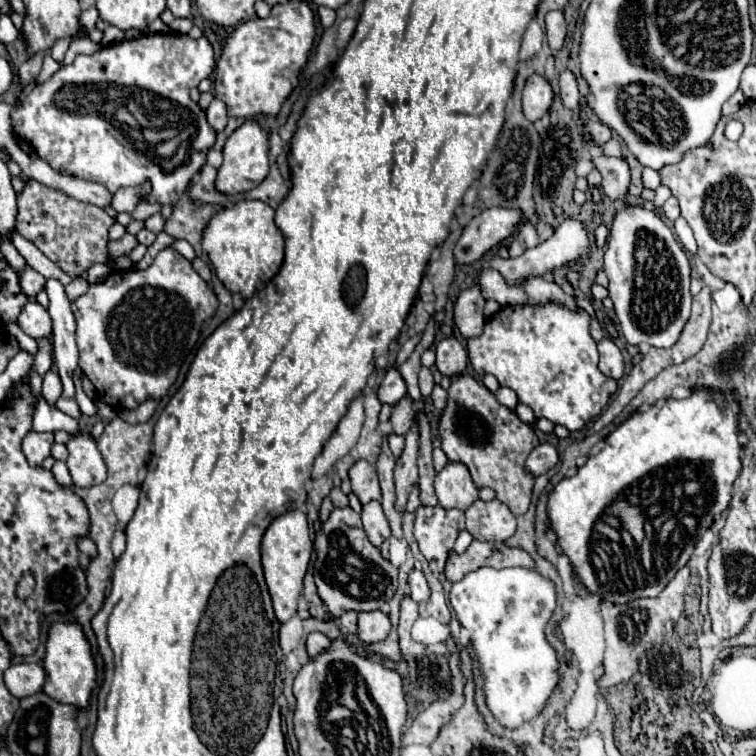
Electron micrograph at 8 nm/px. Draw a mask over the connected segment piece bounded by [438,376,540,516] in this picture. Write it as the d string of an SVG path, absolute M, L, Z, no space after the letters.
M472 376L452 378L448 406L440 416L438 432L442 438L442 450L446 452L448 460L466 464L478 488L492 488L496 498L504 502L514 516L520 516L528 510L534 476L526 474L524 462L528 454L540 444L540 440L534 428L524 424L516 412L502 406L482 382Z

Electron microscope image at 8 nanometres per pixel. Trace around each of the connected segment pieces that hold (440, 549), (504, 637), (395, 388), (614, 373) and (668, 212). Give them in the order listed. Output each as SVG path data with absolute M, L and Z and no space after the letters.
M420 506L416 510L414 536L434 574L440 574L444 570L448 554L462 530L462 510L444 510L442 506Z
M478 568L474 572L468 572L460 582L454 582L452 584L452 590L450 590L450 604L456 612L456 618L460 620L460 626L470 630L472 636L470 636L470 642L472 642L472 648L476 652L476 660L478 660L478 668L480 668L480 678L484 680L484 698L486 698L486 706L490 708L490 712L494 714L494 718L504 726L504 728L520 728L524 722L528 720L534 720L546 706L550 694L554 692L554 688L558 686L560 682L560 666L558 666L558 654L556 650L550 646L550 642L546 640L546 634L544 634L544 628L546 624L550 622L554 610L556 610L556 586L550 578L538 574L534 568L502 568L502 570L496 570L496 568Z
M390 368L380 384L378 398L382 404L396 404L404 396L406 396L406 382L396 368Z
M604 338L598 344L598 352L600 352L600 362L598 362L600 372L612 380L620 380L624 376L624 360L616 344L610 338Z
M670 196L670 198L664 202L662 210L664 210L664 216L666 216L668 220L672 220L672 222L680 216L680 206L678 206L678 200L676 200L674 196Z

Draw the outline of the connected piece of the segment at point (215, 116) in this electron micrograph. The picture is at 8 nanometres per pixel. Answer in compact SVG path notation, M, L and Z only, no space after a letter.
M214 98L212 104L210 104L208 110L206 110L206 116L208 116L210 126L212 126L216 132L222 132L222 130L226 128L226 120L228 120L228 116L226 116L226 104L224 104L222 100Z

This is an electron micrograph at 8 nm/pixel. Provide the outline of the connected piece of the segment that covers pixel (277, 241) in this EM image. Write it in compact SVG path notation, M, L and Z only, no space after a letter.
M240 200L210 218L202 234L202 248L220 282L230 292L240 292L244 298L250 298L278 274L284 260L284 234L274 224L274 208L260 200Z

